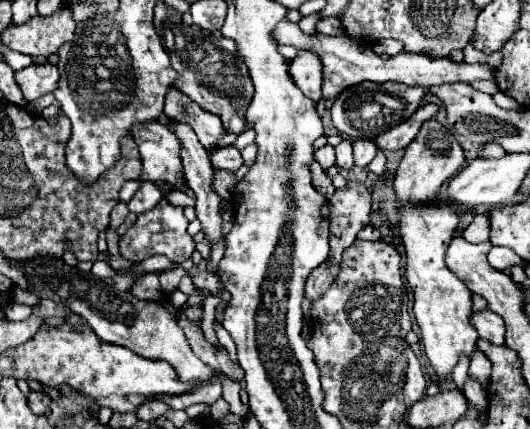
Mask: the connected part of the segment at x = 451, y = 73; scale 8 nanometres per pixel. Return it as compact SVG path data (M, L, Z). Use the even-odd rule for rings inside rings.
M281 20L279 26L275 28L275 40L281 44L291 44L295 48L311 48L321 56L323 62L323 98L337 98L339 92L343 92L349 86L355 86L363 80L371 80L377 84L383 82L401 82L407 86L439 86L445 82L465 82L471 84L473 80L479 78L493 78L493 68L487 64L455 64L449 58L439 58L433 60L425 54L409 54L401 52L397 56L391 56L389 60L383 60L379 54L371 50L369 44L363 44L355 38L349 38L347 34L341 36L307 36L299 30L297 24L291 24L287 20Z

